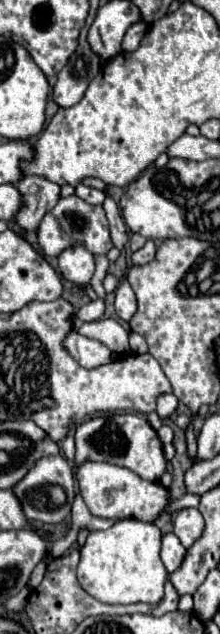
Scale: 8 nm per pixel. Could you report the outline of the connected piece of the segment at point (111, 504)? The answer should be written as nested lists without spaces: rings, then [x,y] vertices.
[[[82,463],[76,471],[80,495],[88,505],[90,513],[104,519],[124,519],[134,517],[138,521],[154,523],[164,507],[168,505],[168,491],[160,483],[144,481],[136,473],[110,463]]]

